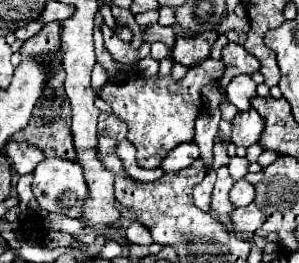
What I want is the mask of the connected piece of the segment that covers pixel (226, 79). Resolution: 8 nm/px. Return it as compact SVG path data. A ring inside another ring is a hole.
M229 43L223 47L223 61L225 61L225 73L217 83L217 87L221 89L225 89L231 83L231 79L237 75L241 73L253 75L255 71L261 69L261 63L257 63L257 59L253 59L253 55L249 55L245 47L237 43Z

